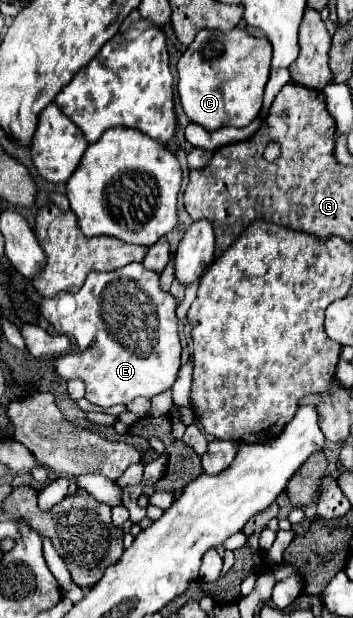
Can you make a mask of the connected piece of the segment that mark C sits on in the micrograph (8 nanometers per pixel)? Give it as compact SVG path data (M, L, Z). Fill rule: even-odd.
M241 28L229 32L209 30L199 48L191 48L179 58L179 98L191 122L205 130L219 130L223 126L243 128L259 114L263 90L269 80L273 46L265 38L253 38Z

